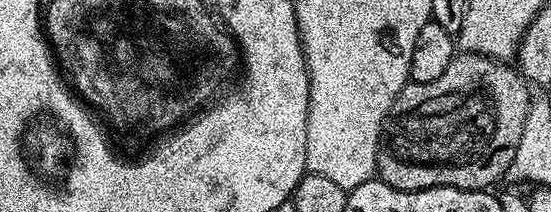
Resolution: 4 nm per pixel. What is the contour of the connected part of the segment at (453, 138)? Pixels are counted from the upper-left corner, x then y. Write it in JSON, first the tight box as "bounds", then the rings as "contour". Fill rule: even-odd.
{"bounds":[378,54,533,191],"contour":[[[456,54],[455,59],[437,77],[428,83],[408,82],[383,124],[383,137],[379,144],[378,178],[384,183],[406,191],[420,191],[434,187],[456,187],[466,191],[482,191],[490,183],[506,176],[515,159],[517,145],[521,145],[521,133],[525,119],[531,112],[533,94],[527,88],[523,75],[511,68],[507,61],[490,59],[488,55]]]}

